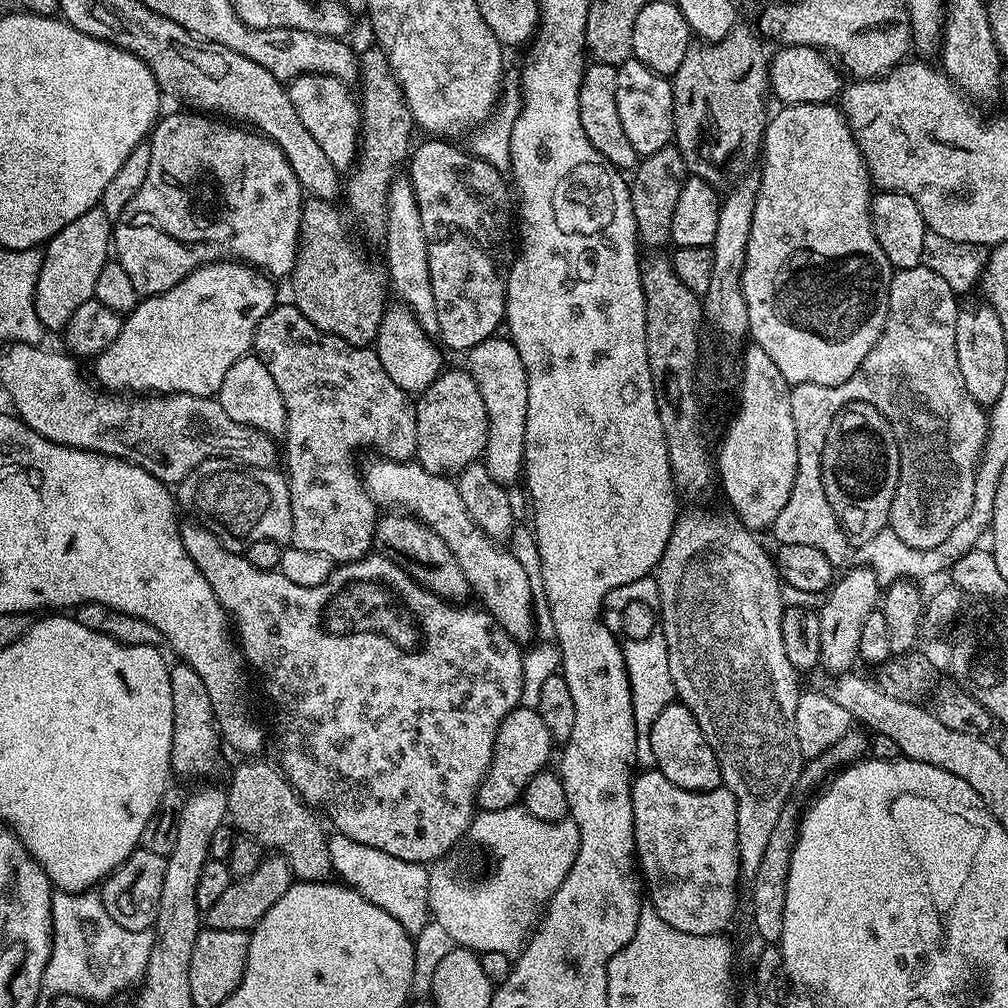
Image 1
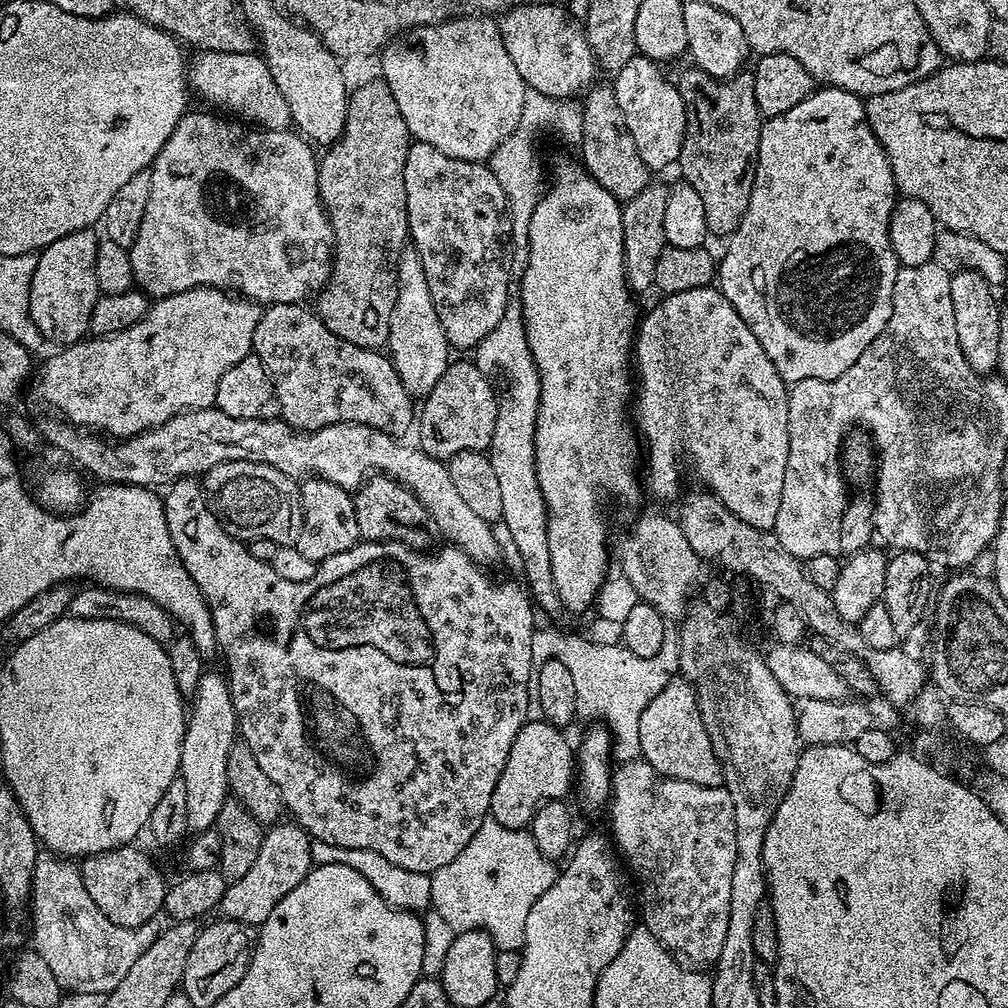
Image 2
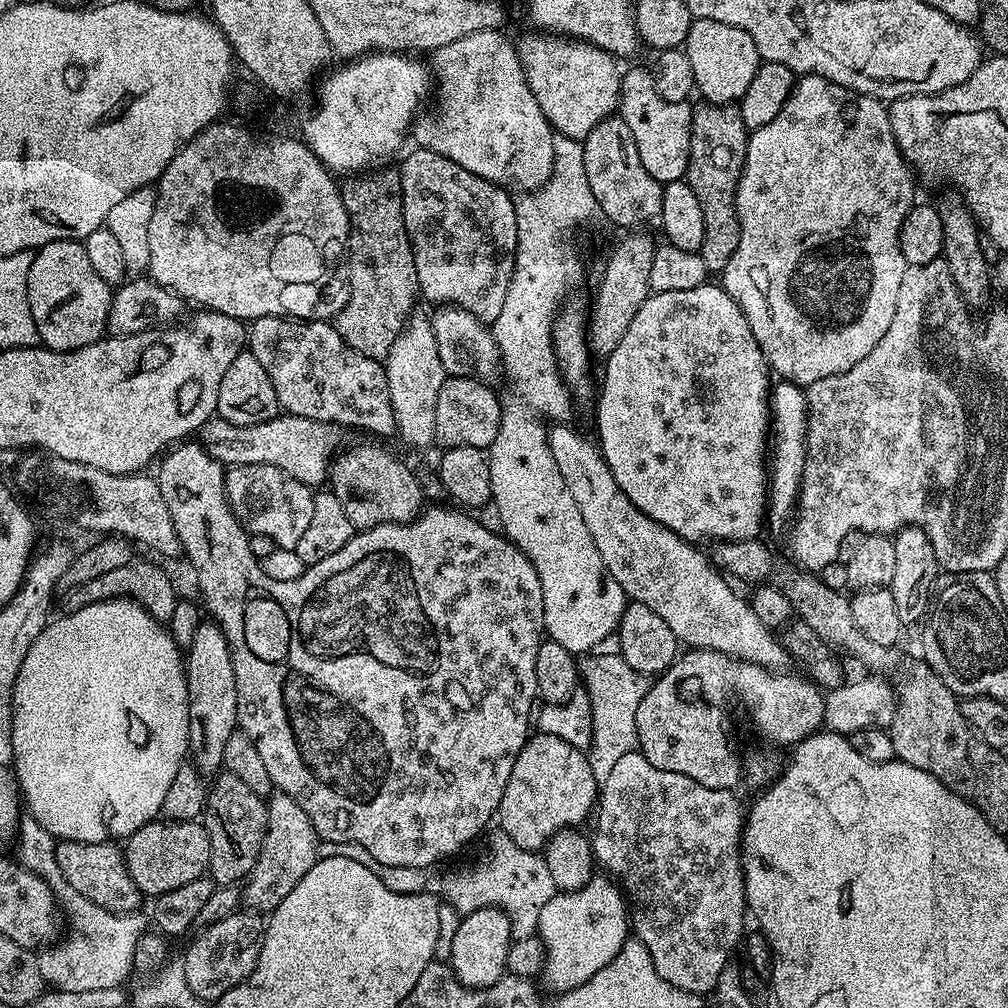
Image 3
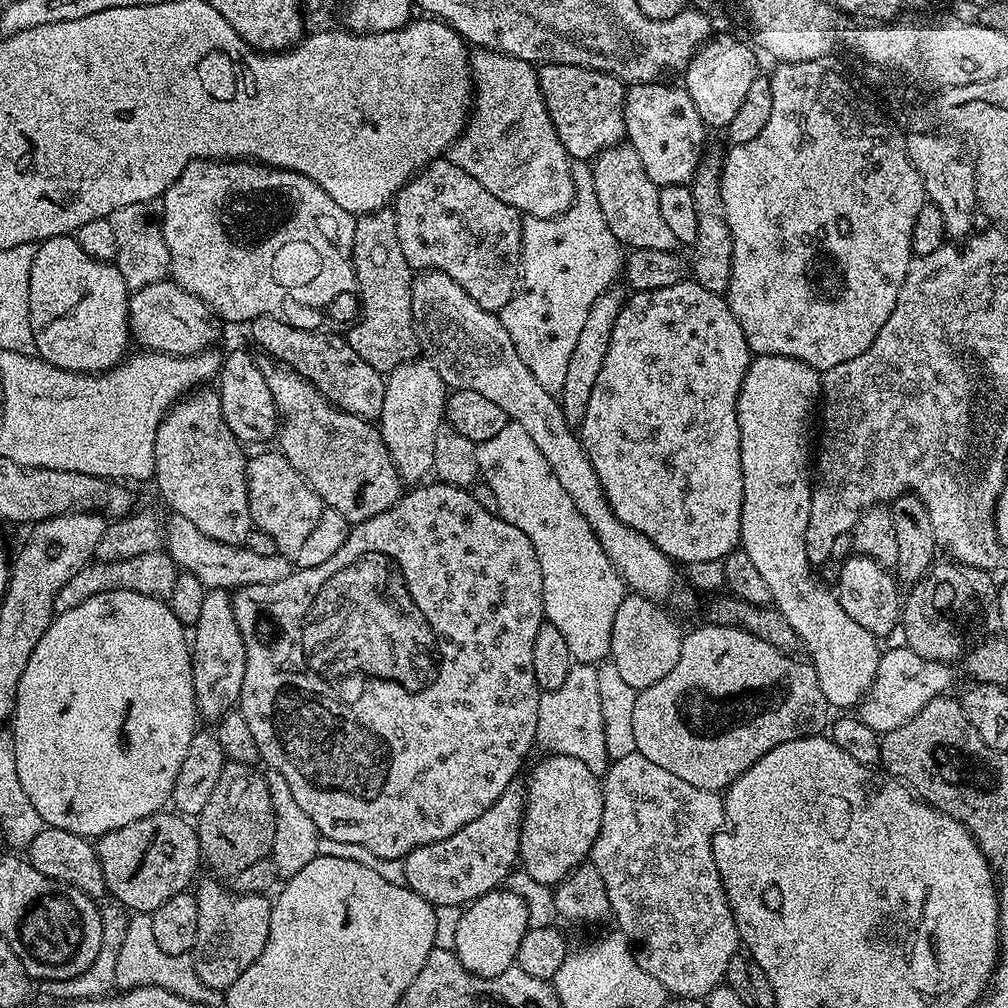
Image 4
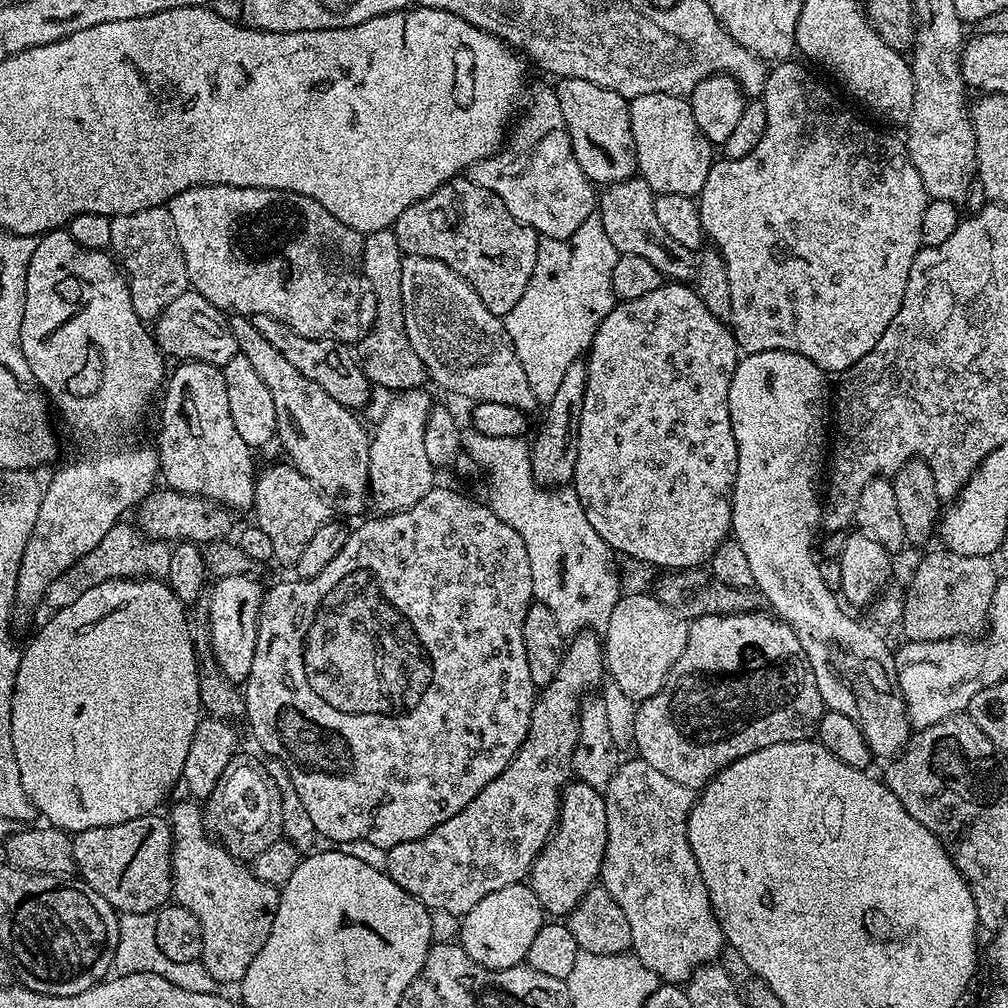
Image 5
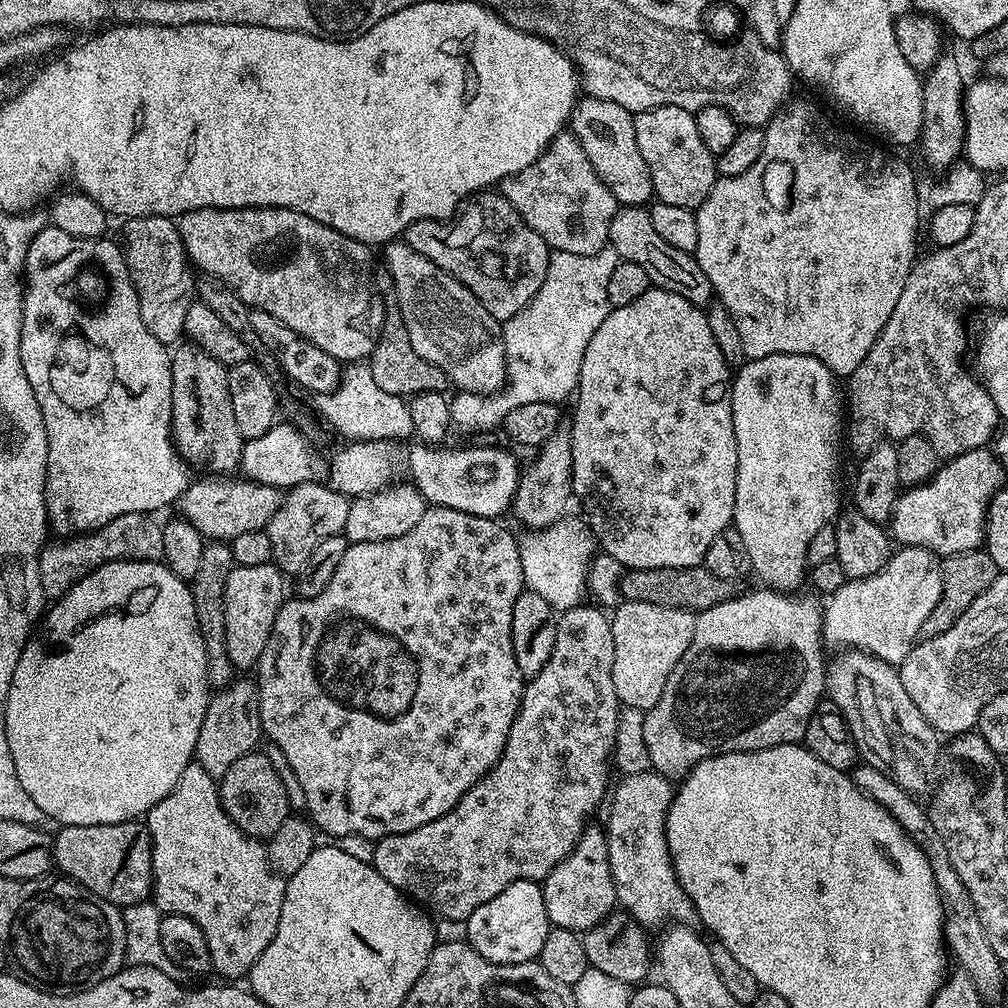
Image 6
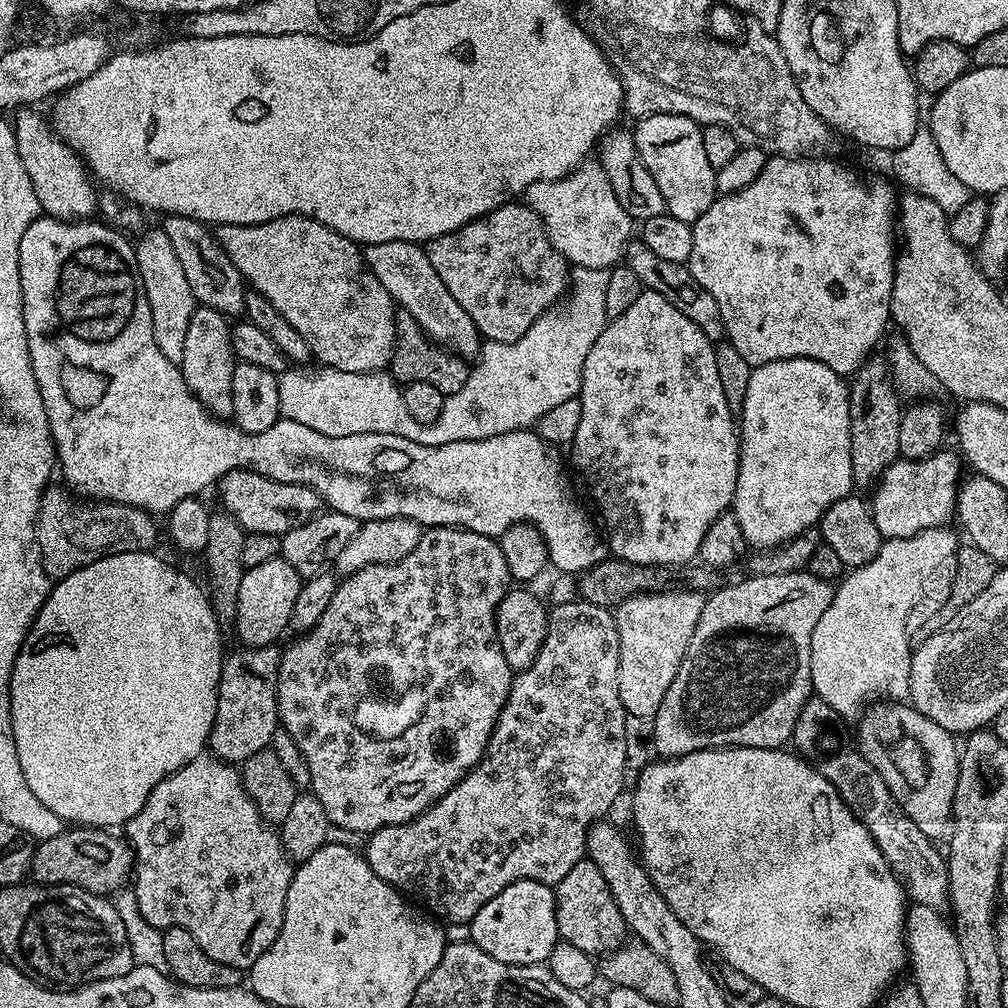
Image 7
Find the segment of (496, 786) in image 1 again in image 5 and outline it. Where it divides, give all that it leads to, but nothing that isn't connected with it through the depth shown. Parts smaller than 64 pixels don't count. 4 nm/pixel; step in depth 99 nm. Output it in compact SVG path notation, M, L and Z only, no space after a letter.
M569 782L560 793L560 819L556 831L532 863L530 886L552 918L567 917L600 880L602 858L606 854L606 802L604 793L581 782Z

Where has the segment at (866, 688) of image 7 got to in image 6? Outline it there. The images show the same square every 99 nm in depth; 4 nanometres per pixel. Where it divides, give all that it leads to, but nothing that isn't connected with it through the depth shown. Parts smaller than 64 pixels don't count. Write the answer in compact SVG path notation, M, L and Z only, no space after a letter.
M897 547L889 555L882 570L878 570L878 574L848 580L842 586L842 590L834 590L834 594L827 597L822 608L824 613L823 639L825 641L833 640L836 644L849 644L847 646L849 649L859 650L861 653L871 653L879 660L899 666L906 658L906 654L910 654L914 641L921 635L925 618L932 613L934 606L938 606L938 602L942 598L943 585L942 560L935 552L928 548Z

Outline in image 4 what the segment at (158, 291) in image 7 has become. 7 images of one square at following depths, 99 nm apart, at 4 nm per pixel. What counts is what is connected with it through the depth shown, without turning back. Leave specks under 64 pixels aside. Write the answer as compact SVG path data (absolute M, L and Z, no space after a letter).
M160 200L133 202L131 206L122 206L122 210L114 210L114 214L108 217L110 226L114 226L114 239L118 241L118 254L114 263L130 290L169 279L170 252L166 250L161 219Z

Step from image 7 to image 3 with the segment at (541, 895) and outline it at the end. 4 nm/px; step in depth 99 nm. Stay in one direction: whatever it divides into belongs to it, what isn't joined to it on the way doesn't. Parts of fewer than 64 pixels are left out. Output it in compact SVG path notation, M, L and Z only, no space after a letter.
M483 908L461 915L450 959L458 982L468 988L485 988L494 986L494 982L506 975L506 954L514 939L512 919L503 908Z

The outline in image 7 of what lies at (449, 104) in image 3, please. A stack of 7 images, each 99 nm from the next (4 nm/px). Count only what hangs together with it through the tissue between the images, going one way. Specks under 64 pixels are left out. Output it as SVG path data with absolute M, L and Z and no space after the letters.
M585 162L557 180L534 182L524 191L523 199L534 210L534 214L542 218L544 233L550 238L554 250L562 253L569 265L611 270L625 259L626 249L634 236L634 222L626 214L626 210L622 210L622 202L618 202L614 186L610 186L610 178L606 178L606 170L600 163Z

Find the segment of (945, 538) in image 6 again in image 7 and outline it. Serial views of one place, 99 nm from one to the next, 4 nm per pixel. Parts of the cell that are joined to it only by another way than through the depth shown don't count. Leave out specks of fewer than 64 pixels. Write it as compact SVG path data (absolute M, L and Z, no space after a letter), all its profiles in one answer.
M937 450L925 460L906 460L898 458L880 476L880 483L875 485L873 496L870 496L872 517L884 540L910 538L927 528L938 528L949 523L948 519L956 516L956 493L961 483L960 464L962 460L955 451Z

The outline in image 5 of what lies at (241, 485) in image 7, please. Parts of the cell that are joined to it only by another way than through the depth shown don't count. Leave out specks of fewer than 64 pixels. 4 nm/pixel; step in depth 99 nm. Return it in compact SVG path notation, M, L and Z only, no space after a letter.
M167 486L157 487L134 509L134 523L145 536L153 540L169 542L191 542L201 546L225 539L232 528L233 513L222 504L207 500L205 496L194 496L189 492L176 492Z

